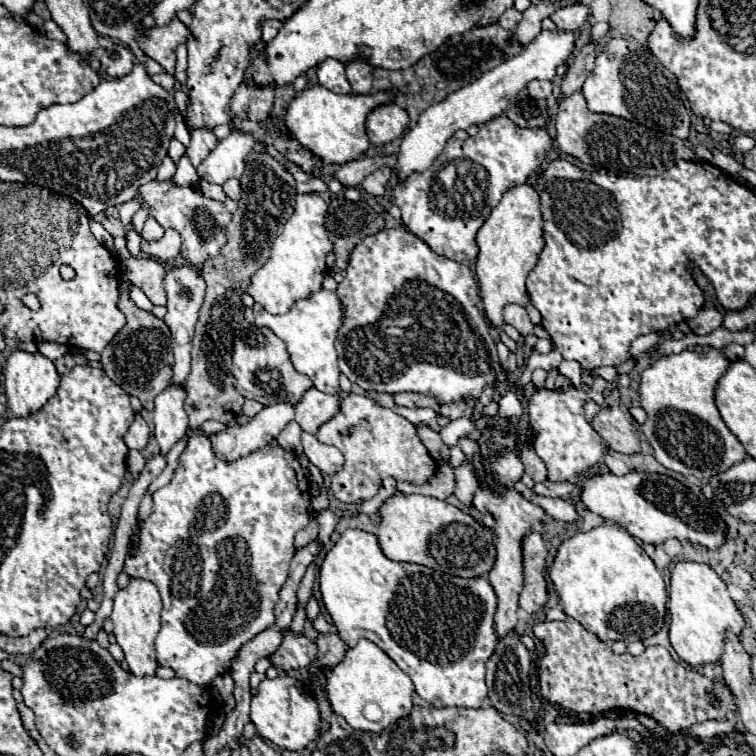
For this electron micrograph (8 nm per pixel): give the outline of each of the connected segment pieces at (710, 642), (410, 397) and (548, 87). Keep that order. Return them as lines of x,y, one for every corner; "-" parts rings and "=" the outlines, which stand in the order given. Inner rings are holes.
676,562
672,566
670,584
670,642
680,660
692,668
700,668
708,662
720,662
724,652
724,640
738,636
744,628
744,618
730,598
724,580
708,566
698,562
=
402,392
402,394
394,394
394,402
406,408
432,408
438,410
438,402
430,396
424,394
416,394
416,392
=
532,80
528,84
528,92
530,92
530,98
548,98
552,94
552,82
540,82
540,80

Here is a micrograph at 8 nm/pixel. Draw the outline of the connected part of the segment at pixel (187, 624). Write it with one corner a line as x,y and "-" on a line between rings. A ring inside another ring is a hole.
192,434
188,438
188,444
180,456
180,464
178,464
178,470
174,472
172,480
156,490
152,494
152,500
154,500
154,512
146,518
146,522
140,524
140,542
138,542
138,550
134,554
128,554
126,556
126,564
124,564
124,570
128,572
128,576
134,576
134,578
144,578
144,580
150,580
158,586
160,590
160,596
162,596
162,630
156,638
156,660
160,666
166,666
166,668
172,668
176,672
176,676
180,678
186,678
194,684
200,684
200,686
210,686
212,680
224,672
230,672
230,664
234,660
234,656
238,654
238,650
242,648
242,644
246,644
248,640
252,640
254,636
258,636
260,632
264,632
266,628
270,628
274,624
274,604
278,602
278,592
282,588
282,584
286,582
288,578
288,564
294,556
294,536
298,530
306,528
308,522
310,522
310,482
308,478
304,476
302,468
300,468
300,462
296,458
296,454
284,450
282,446
278,444
268,444
256,452
252,452
250,456
246,458
240,458
236,462
222,462
214,456
212,452
212,446
210,446
210,440
202,434
-
210,496
210,524
206,524
206,516
204,516
204,522
202,522
202,516
200,516
200,510
204,506
204,498
-
222,562
230,562
230,570
224,570
228,574
222,574
222,588
216,588
218,584
218,576
220,576
220,568
222,568

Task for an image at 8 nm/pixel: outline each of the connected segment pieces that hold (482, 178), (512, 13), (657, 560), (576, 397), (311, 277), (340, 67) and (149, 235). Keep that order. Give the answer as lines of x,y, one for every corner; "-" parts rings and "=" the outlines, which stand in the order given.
498,116
482,124
476,136
470,136
466,140
450,138
442,154
426,172
414,172
414,176
406,176
406,180
394,184
392,200
400,208
402,222
406,224
406,228
420,240
424,240
434,252
456,262
470,262
478,256
476,232
488,218
490,210
500,202
502,194
508,188
524,184
538,172
550,148
552,138
544,128
520,128
508,116
=
510,8
510,10
506,10
502,16
500,16
500,20
498,20
498,24
502,26
502,28
516,28
516,24
518,24
518,20
522,20
522,12
518,12
516,8
=
640,544
640,546
648,552
648,556
654,560
654,564
656,564
660,570
666,570
666,568
670,566
672,556
668,556
660,546
652,546
652,544
=
586,384
582,388
572,386
570,390
548,390
548,398
528,400
530,426
536,432
532,448
546,464
548,480
552,482
570,482
592,466
604,462
608,448
584,416
584,404
588,400
590,398
=
298,194
296,210
286,222
282,234
276,238
270,260
254,274
248,294
270,314
286,314
300,298
322,288
322,280
326,276
326,254
332,252
324,226
326,210
328,206
318,194
=
326,58
318,66
318,80
324,88
338,92
338,94
350,94
350,90
352,90
348,80
346,80
344,64
340,60
334,60
334,58
=
148,218
146,224
144,224
144,230
142,230
142,238
160,240
162,234
164,234
164,228
160,228
160,224
154,218

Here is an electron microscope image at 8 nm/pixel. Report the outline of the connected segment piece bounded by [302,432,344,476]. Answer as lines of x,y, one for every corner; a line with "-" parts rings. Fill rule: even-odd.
302,432
302,446
304,446
304,454
308,456
308,460
328,476
334,476
344,466
342,452
334,446
322,444
314,434

